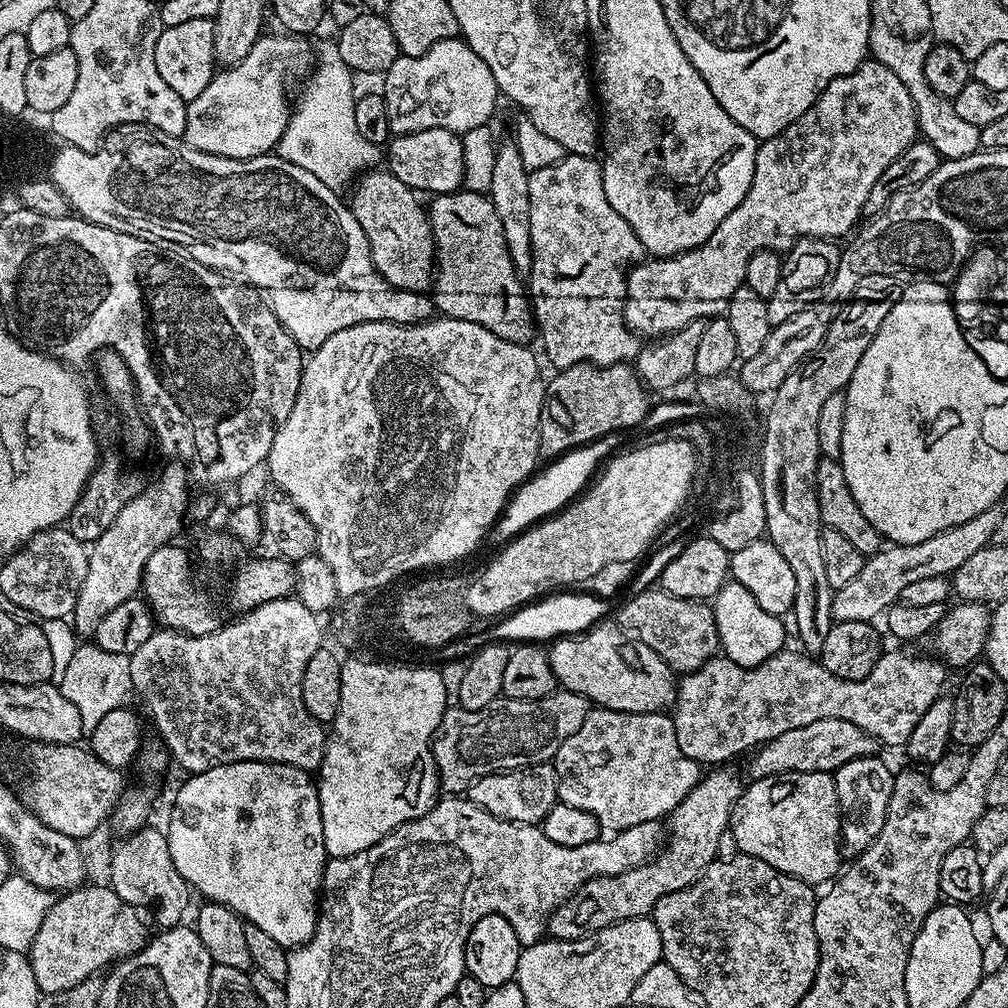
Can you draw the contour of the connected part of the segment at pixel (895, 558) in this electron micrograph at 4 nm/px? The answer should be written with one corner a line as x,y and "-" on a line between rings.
1003,503
993,504
991,508
982,510
982,514
970,518
970,522
950,526
950,530
934,534
934,538
926,538
926,542
889,543
881,547
880,551
865,559
862,570
858,570
858,575
851,582
846,582
846,586
833,591
833,621
875,621
875,616
883,617
888,609
899,601
902,589
910,586
910,582
919,582
922,578
935,576
951,577
952,573
958,570
958,566
962,566
962,562
966,562
972,555
978,554
978,550
993,543
1005,510

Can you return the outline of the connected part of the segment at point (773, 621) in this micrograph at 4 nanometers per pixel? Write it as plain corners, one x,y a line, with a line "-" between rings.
729,582
720,588
720,593
711,601
714,620
718,622
718,638
723,655
729,660
738,662
743,668
753,668
766,662
774,654
785,647
785,621
774,614
766,614
762,606
758,606
754,594
746,590
746,586

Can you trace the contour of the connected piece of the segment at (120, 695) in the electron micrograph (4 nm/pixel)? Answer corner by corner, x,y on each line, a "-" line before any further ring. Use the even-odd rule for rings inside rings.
84,642
81,648
72,652
68,661
63,661
61,680
58,680
60,693
67,701
73,702
82,718
82,734
90,736
98,726
103,715
116,708
123,707
128,696
133,695
132,679
130,678
130,656
126,654
110,654
108,650
96,647
95,643

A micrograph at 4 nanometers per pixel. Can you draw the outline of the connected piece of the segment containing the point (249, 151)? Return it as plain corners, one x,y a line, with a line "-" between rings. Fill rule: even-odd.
296,34
279,35
261,35
242,62
217,71
206,90
202,90
198,98
187,101
186,130
182,137
184,143
194,146
194,150
235,160
269,155
279,145
290,115
290,96
288,100
287,94
284,93
284,72
296,72
307,64
309,67
314,60
313,53
310,48
308,52
308,44
304,41
307,39

